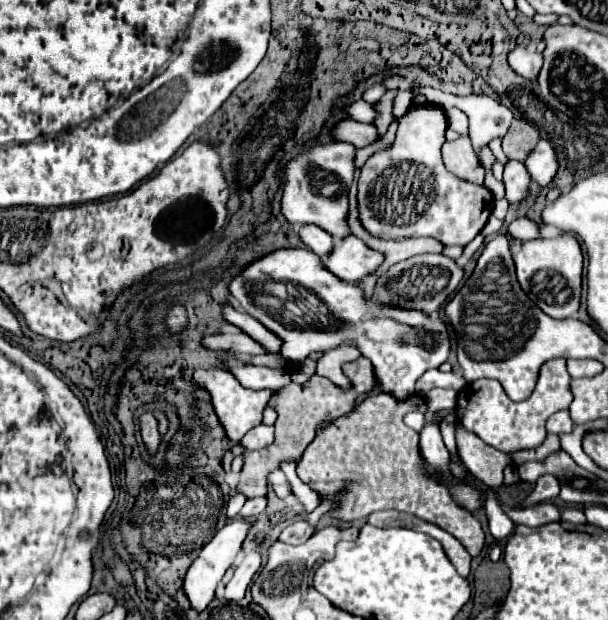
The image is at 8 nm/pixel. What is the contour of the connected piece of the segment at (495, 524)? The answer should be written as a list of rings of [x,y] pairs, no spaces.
[[[468,473],[466,479],[478,486],[485,487],[487,490],[488,501],[486,501],[486,515],[488,515],[490,535],[492,535],[496,541],[506,539],[508,535],[512,535],[512,533],[514,533],[514,523],[512,523],[510,517],[498,507],[498,501],[496,501],[495,495],[480,479],[474,477],[471,473]]]

